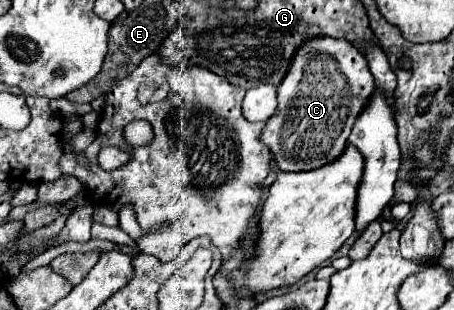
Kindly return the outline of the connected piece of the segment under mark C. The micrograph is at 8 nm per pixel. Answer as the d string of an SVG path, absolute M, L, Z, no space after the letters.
M317 37L297 49L287 77L277 89L277 111L261 131L261 141L269 147L281 171L313 171L333 163L347 147L355 119L375 93L375 81L365 57L347 41Z

